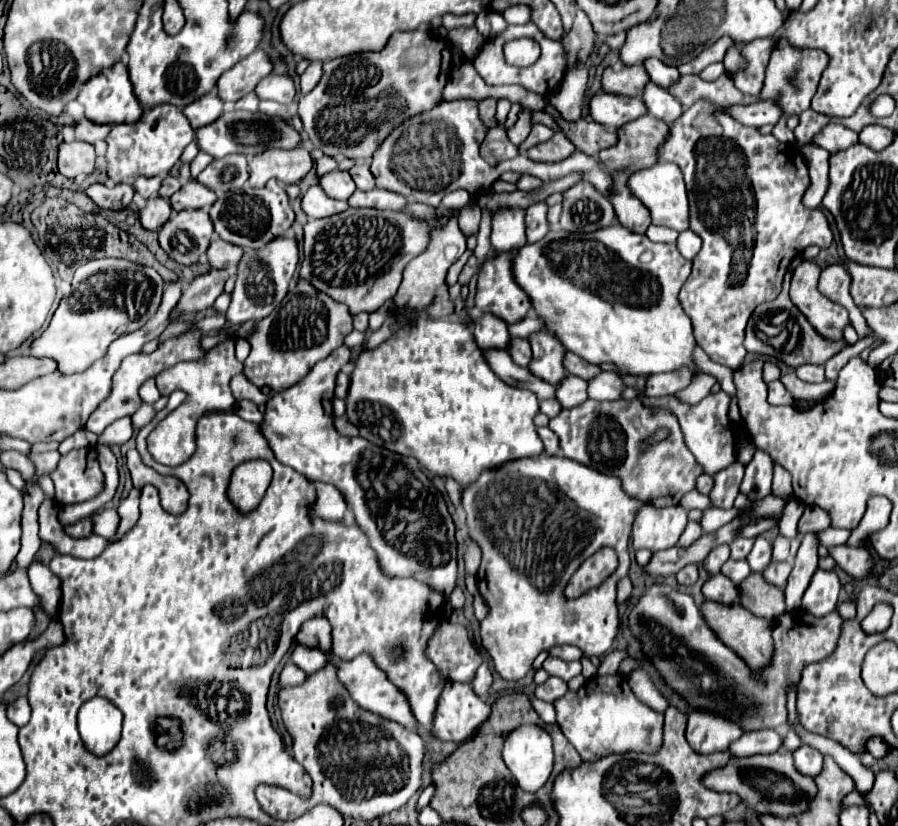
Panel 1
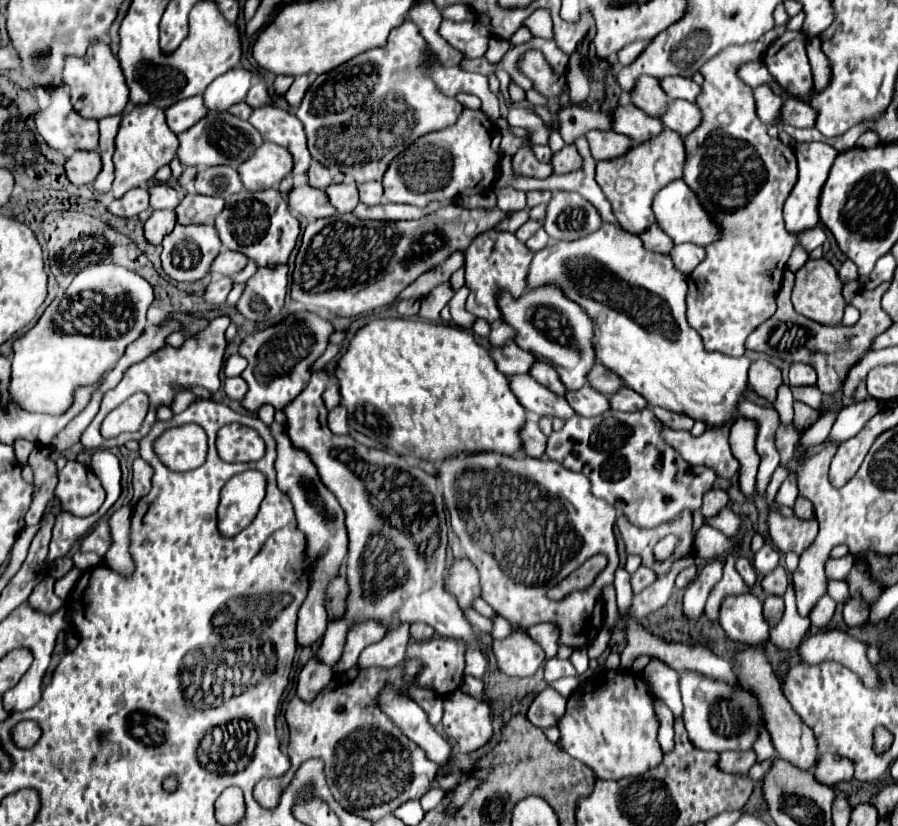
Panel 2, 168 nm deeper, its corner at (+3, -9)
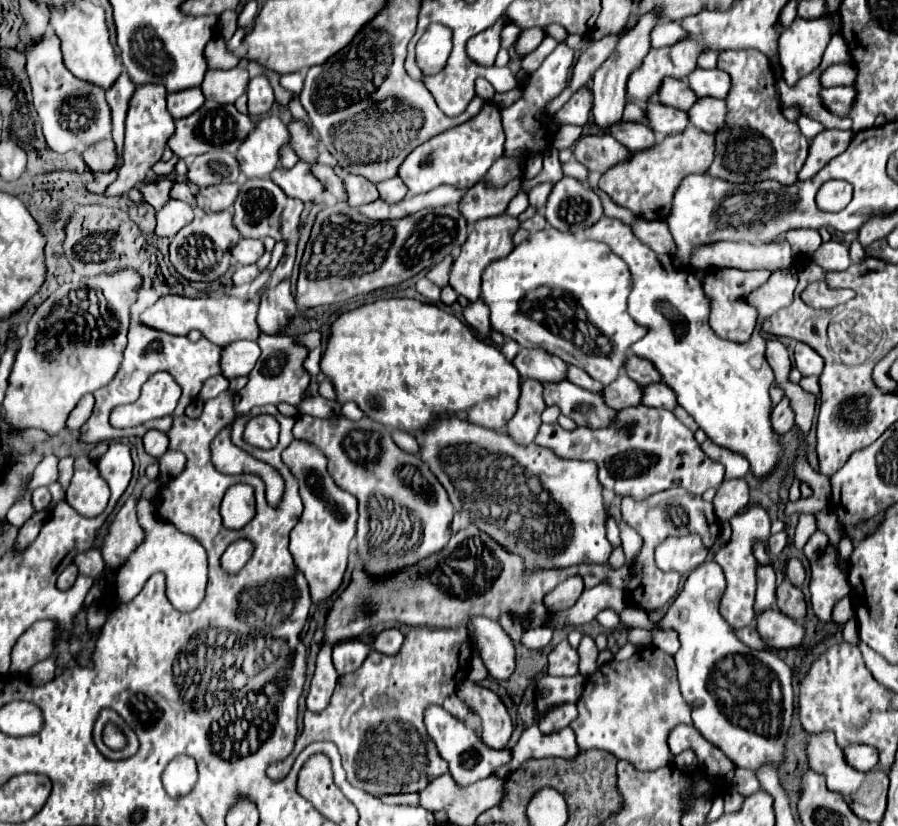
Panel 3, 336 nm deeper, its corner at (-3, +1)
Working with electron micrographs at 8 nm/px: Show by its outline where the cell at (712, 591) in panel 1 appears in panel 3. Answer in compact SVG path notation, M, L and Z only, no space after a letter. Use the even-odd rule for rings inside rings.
M778 609L758 615L756 629L764 637L764 641L776 649L800 649L806 637L804 625L798 621L792 621Z

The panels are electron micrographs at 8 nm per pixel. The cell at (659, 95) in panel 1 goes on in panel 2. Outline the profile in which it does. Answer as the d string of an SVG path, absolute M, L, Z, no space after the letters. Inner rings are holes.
M670 99L670 107L660 115L664 127L678 131L682 137L694 131L700 123L700 111L694 103L682 99Z

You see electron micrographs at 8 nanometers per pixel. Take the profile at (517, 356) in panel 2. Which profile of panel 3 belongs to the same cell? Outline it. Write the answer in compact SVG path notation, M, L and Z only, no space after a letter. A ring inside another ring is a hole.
M520 349L512 365L518 369L520 377L536 379L540 383L560 383L566 379L568 365L542 349Z

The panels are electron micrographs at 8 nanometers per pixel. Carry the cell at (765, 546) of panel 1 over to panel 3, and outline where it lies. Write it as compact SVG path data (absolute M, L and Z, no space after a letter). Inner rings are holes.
M780 531L780 533L776 533L776 535L770 537L770 541L768 541L768 551L770 551L774 557L778 557L778 555L782 553L784 545L786 545L786 533Z

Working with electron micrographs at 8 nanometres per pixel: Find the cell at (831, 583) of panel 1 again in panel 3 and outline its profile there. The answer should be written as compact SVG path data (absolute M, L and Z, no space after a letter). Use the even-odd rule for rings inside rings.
M850 597L840 599L840 601L836 603L836 607L834 607L834 621L840 623L840 625L844 625L844 623L846 623L848 619L852 619L852 617L854 617L852 599L850 599Z

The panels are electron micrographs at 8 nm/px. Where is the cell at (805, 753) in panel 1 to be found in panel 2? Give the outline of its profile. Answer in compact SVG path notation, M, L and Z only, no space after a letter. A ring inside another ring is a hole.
M824 753L818 757L818 765L814 765L812 773L820 783L826 783L832 787L842 781L850 781L854 775L854 765L852 765L852 761L848 761L844 757Z

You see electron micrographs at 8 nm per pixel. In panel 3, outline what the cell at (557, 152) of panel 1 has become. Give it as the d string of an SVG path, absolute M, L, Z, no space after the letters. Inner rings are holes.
M604 133L604 135L580 137L578 143L574 145L574 157L582 165L586 165L588 171L604 173L610 167L628 161L632 153L624 145L620 145L616 139Z

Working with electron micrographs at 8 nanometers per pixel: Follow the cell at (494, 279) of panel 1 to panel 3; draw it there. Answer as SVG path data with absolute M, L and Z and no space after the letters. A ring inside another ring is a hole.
M498 215L498 217L488 217L488 219L480 219L474 223L466 243L462 245L462 251L460 255L454 259L452 263L452 269L450 269L450 287L464 295L468 301L476 301L480 299L480 275L482 271L486 269L486 265L494 259L502 259L506 257L512 249L514 249L514 243L512 243L512 235L514 231L520 227L518 219L512 217L512 215Z

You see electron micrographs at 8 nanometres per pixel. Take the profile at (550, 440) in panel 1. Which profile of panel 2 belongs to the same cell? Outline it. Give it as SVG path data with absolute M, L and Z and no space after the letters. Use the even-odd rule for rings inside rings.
M528 421L522 429L522 445L524 453L530 457L544 457L546 453L546 435L538 429L538 423Z

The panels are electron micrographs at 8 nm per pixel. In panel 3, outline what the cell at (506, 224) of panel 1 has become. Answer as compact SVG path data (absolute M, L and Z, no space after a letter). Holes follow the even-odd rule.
M520 191L520 193L510 201L506 213L512 215L512 217L518 217L526 207L528 207L528 193L526 193L526 191Z

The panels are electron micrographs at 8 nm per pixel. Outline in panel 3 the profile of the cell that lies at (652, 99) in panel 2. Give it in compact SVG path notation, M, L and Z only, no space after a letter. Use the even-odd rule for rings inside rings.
M664 79L658 91L658 99L660 103L680 111L688 111L698 101L696 93L692 93L690 85L684 79Z

